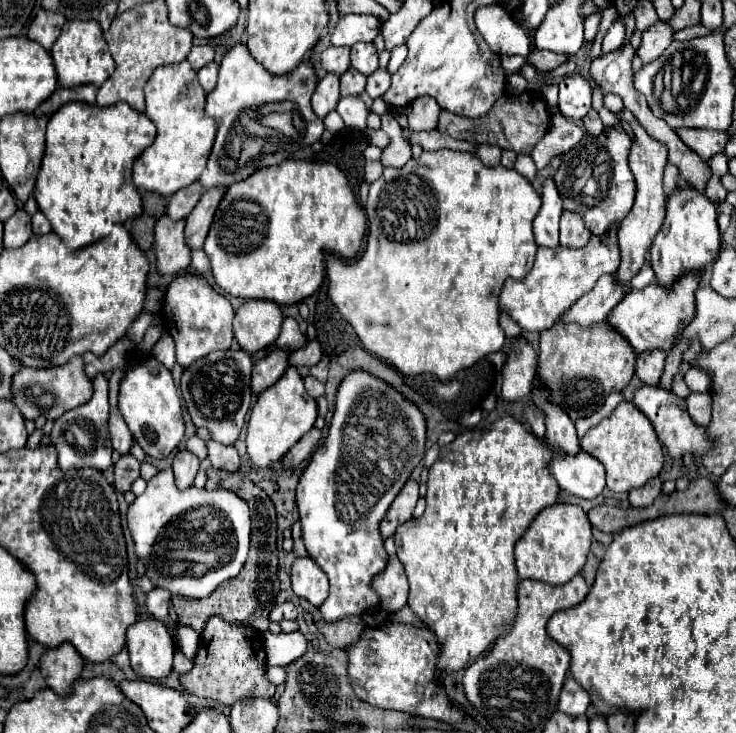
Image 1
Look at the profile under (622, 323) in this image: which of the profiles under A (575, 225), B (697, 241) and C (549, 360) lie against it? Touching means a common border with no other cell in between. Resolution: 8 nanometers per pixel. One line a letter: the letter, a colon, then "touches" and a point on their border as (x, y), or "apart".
A: apart
B: touches (677, 281)
C: touches (621, 336)

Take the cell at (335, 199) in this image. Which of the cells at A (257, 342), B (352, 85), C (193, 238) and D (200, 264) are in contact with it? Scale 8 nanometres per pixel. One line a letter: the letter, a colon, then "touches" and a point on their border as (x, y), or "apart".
A: touches (266, 299)
B: apart
C: touches (212, 220)
D: touches (208, 257)

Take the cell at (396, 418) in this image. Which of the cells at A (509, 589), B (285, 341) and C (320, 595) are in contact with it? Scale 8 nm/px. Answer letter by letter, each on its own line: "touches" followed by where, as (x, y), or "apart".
A: touches (388, 508)
B: apart
C: touches (325, 574)

